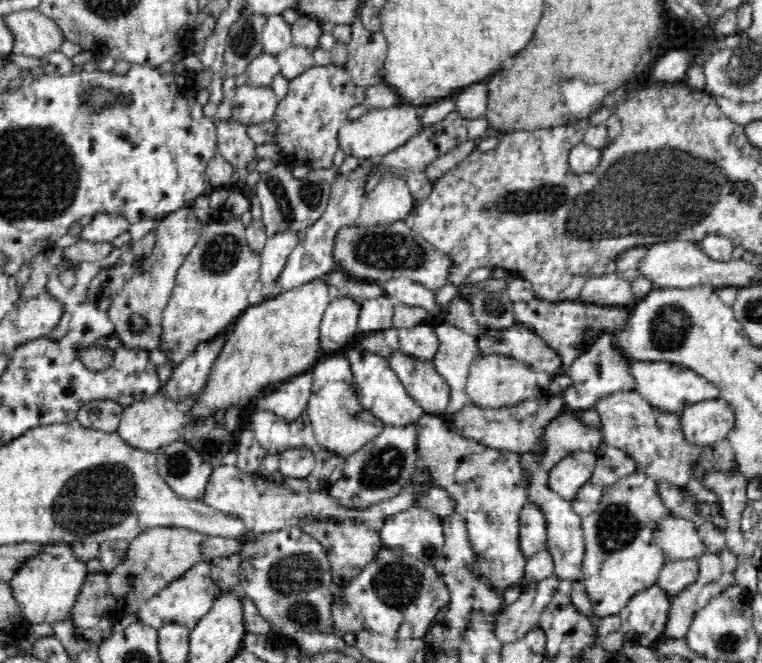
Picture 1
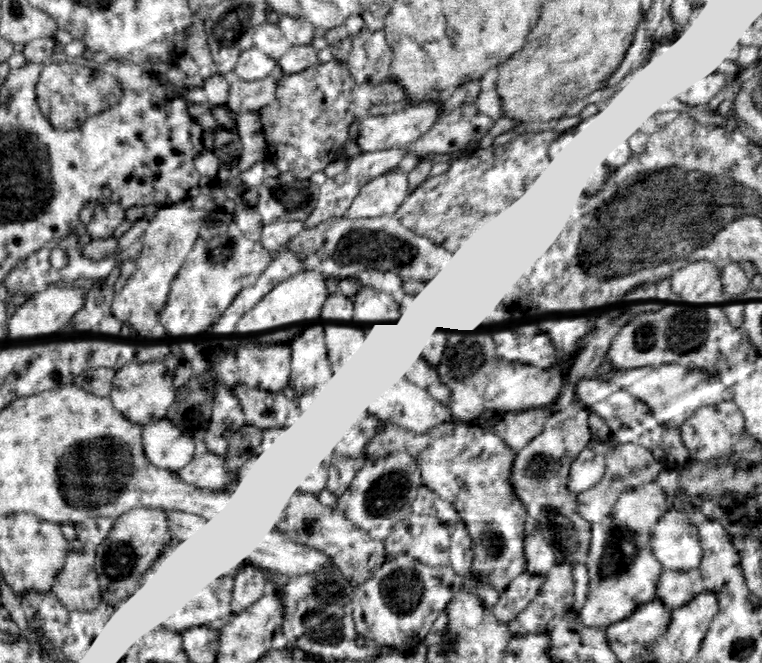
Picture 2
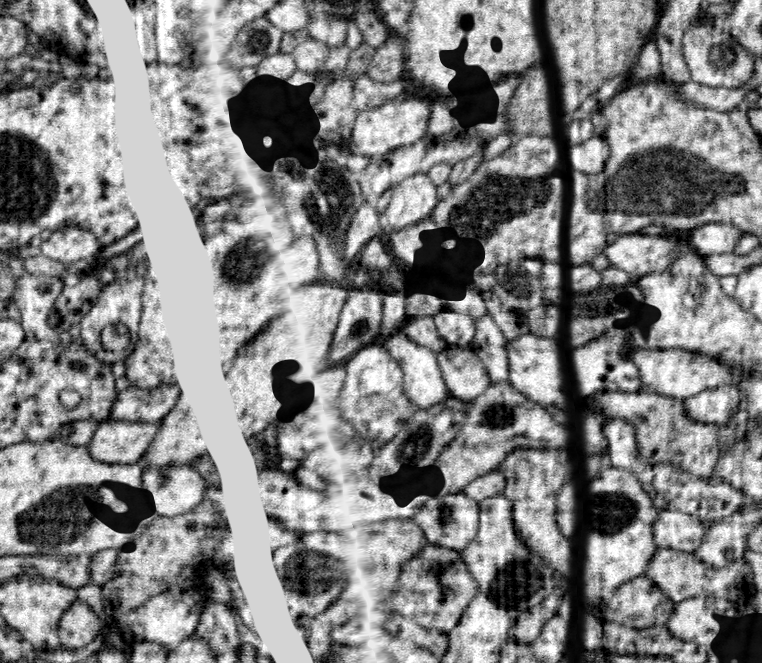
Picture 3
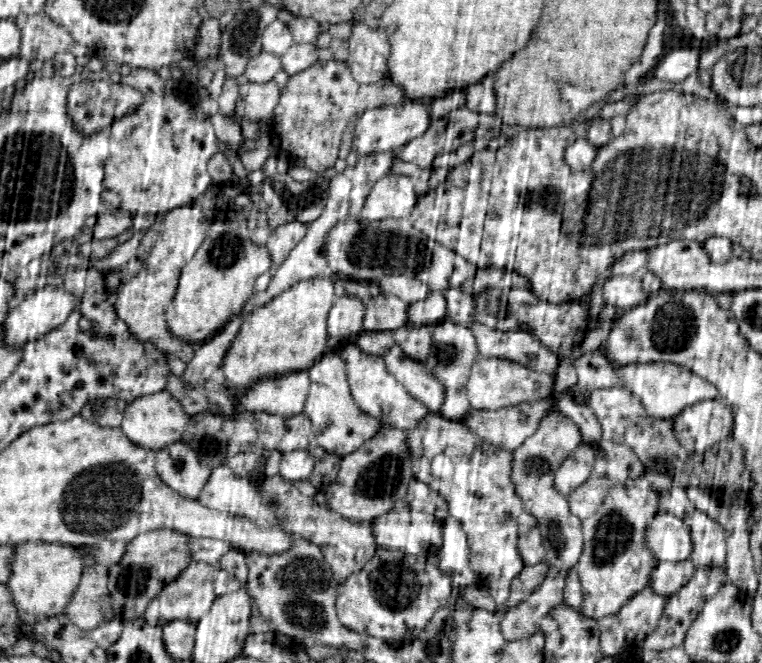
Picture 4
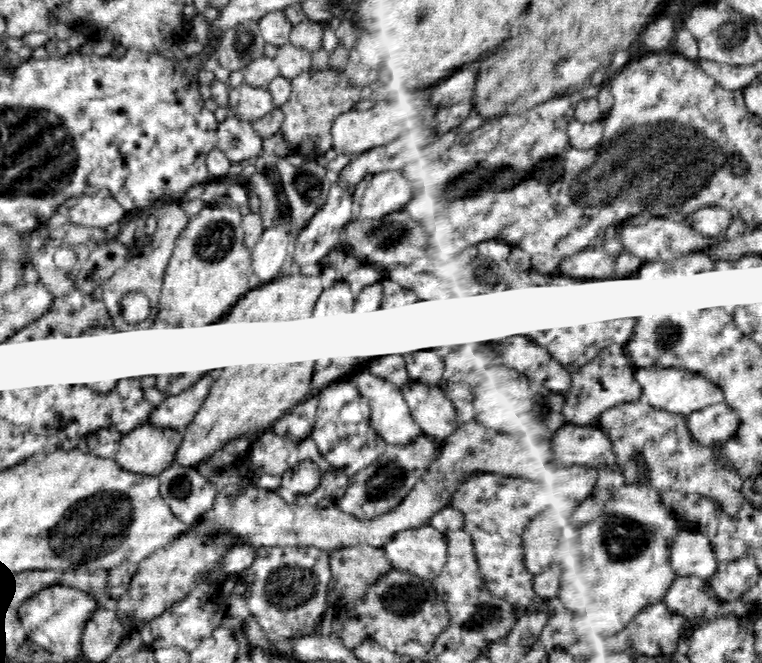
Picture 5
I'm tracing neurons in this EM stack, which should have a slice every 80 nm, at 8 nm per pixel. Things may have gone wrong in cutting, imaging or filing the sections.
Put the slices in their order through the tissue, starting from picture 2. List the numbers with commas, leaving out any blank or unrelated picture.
2, 4, 1, 5, 3

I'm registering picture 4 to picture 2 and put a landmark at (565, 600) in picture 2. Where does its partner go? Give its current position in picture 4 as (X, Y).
(557, 599)

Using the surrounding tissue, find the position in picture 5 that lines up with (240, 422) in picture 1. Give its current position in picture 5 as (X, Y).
(243, 443)

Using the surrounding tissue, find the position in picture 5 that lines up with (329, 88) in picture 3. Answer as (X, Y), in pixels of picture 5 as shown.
(306, 96)

